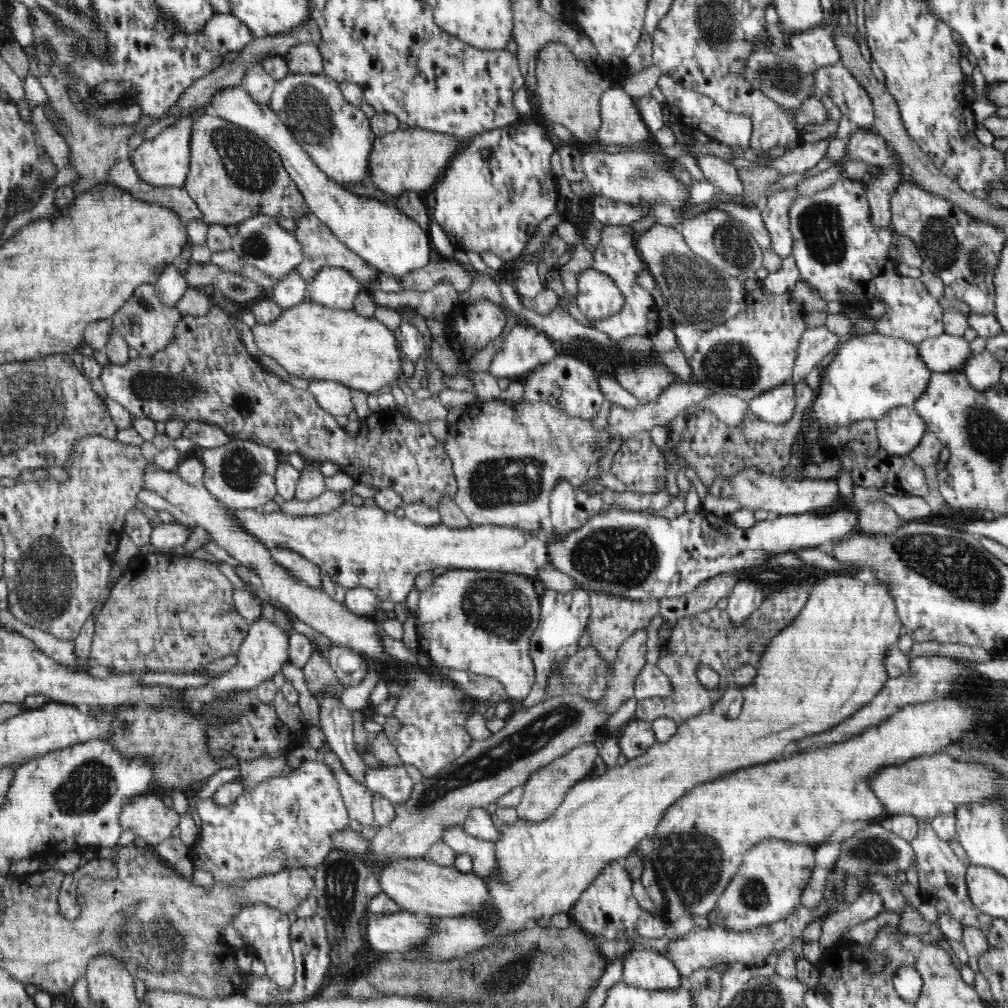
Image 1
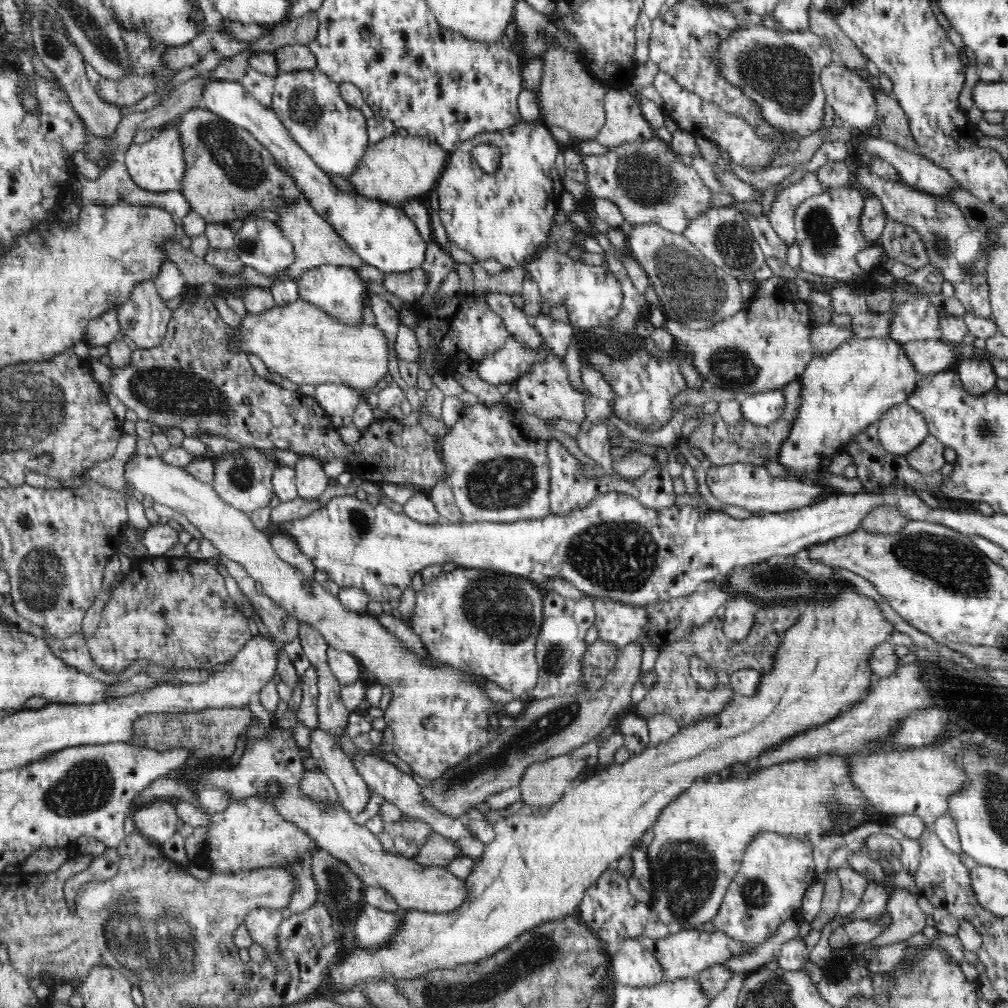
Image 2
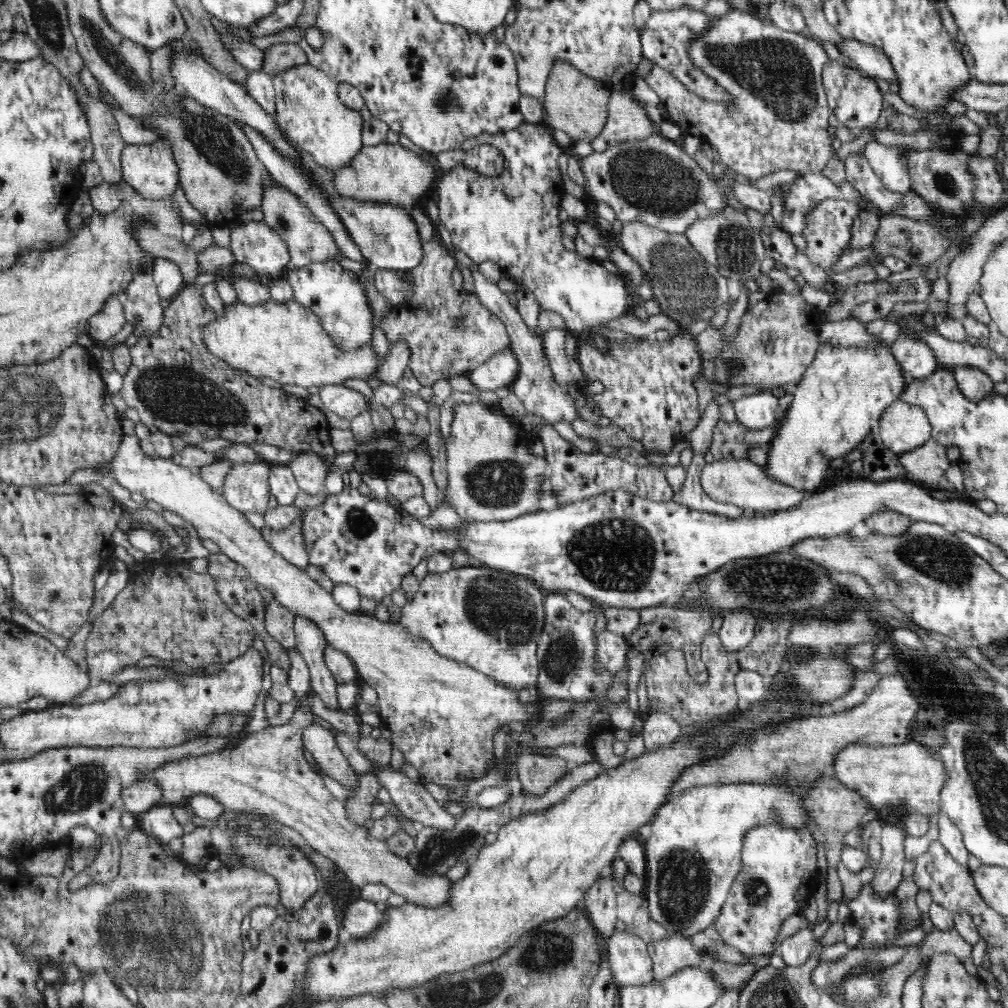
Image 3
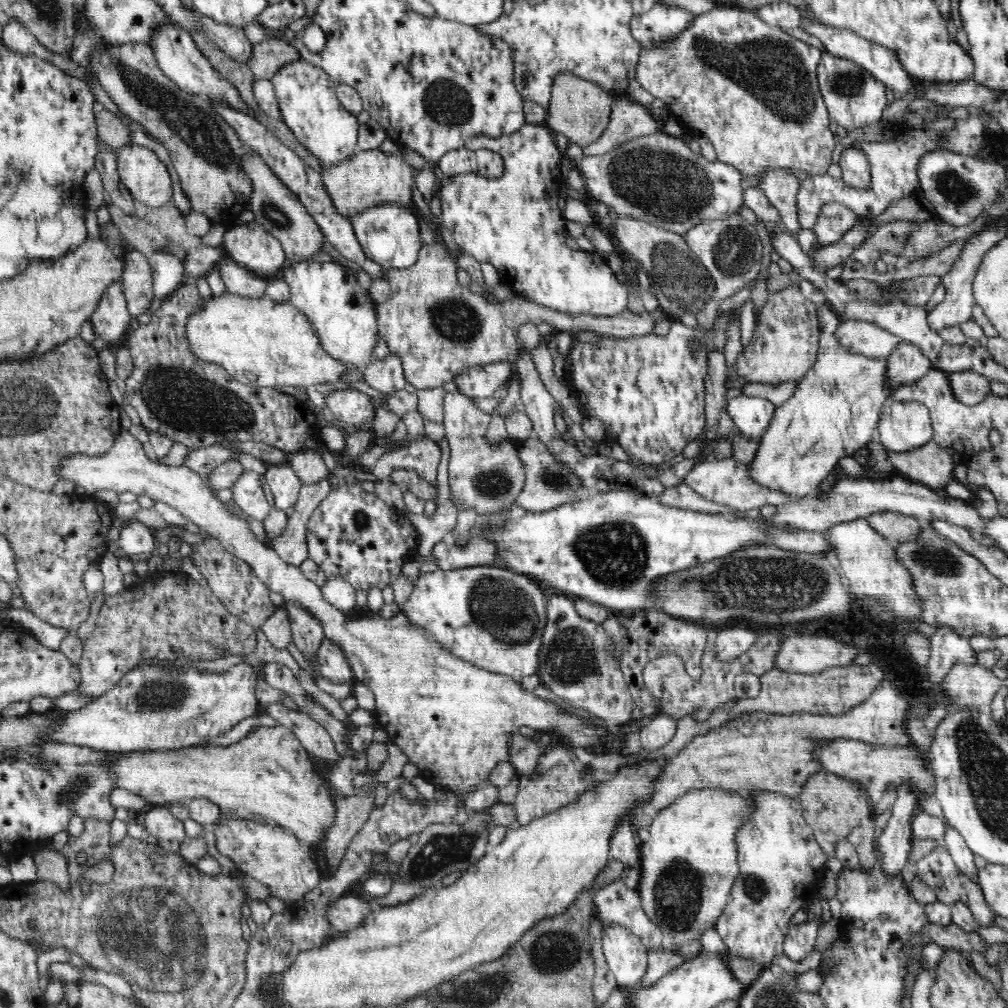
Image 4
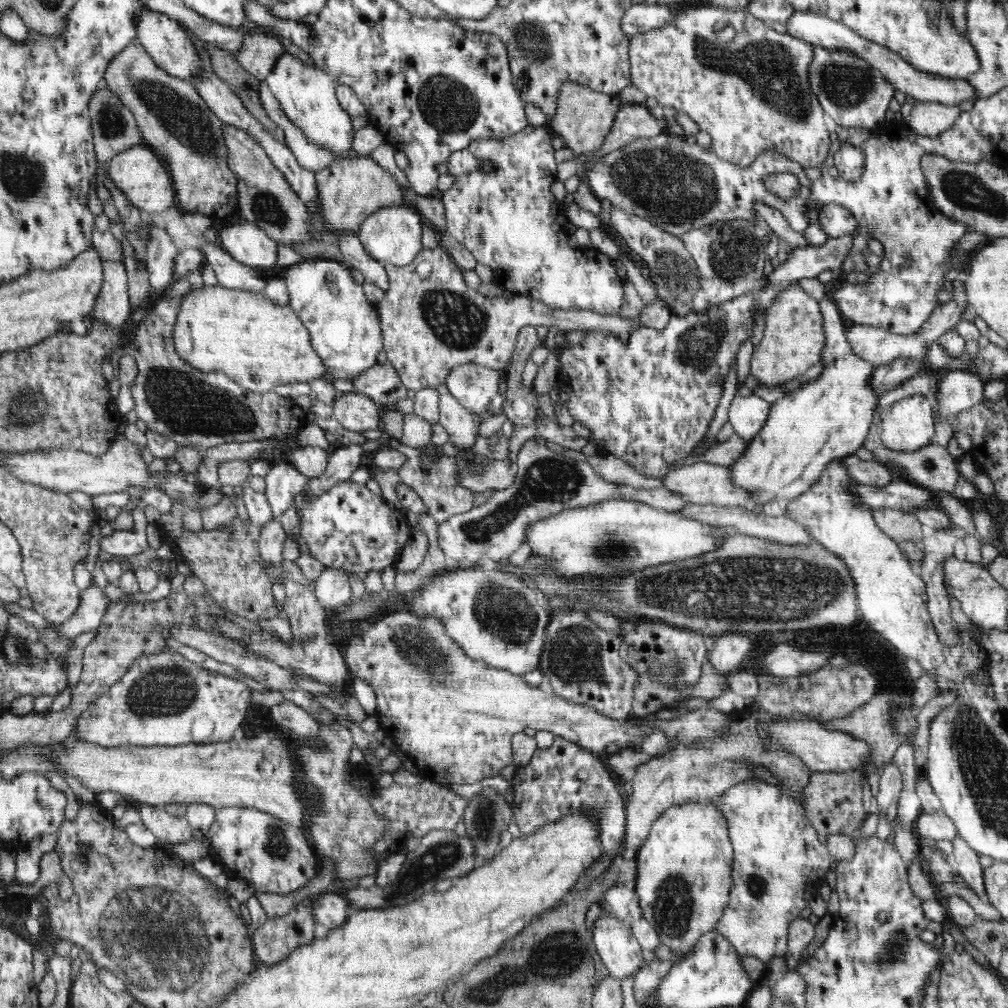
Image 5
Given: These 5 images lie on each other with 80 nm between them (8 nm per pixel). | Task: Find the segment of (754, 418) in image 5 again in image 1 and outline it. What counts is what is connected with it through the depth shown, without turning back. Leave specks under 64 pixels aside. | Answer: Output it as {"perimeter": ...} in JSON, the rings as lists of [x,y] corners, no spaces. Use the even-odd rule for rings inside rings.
{"perimeter":[[[793,382],[780,384],[755,396],[748,401],[749,412],[758,418],[758,421],[774,425],[786,424],[792,420],[795,407],[794,389],[799,385]]]}

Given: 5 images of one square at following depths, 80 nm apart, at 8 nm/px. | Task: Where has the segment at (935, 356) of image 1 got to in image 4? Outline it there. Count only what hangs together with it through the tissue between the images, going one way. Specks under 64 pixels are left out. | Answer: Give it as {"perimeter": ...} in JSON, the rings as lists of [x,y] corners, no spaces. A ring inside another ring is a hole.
{"perimeter":[[[903,341],[887,358],[885,379],[887,384],[896,387],[922,378],[932,368],[933,365],[918,345]]]}

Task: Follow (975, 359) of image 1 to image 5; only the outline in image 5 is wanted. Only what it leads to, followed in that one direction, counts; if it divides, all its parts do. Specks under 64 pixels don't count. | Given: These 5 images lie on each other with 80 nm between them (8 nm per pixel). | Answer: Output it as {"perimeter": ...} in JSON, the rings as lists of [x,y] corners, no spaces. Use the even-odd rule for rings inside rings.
{"perimeter":[[[970,371],[942,372],[936,387],[939,416],[948,419],[980,404],[985,398],[984,385],[985,381]]]}

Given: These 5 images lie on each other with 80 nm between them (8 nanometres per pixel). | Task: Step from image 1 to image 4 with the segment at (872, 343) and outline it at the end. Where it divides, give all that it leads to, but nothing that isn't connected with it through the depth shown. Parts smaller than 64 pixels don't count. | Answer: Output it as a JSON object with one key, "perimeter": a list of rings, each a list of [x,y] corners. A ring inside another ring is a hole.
{"perimeter":[[[828,302],[822,304],[817,313],[821,333],[816,362],[798,382],[793,395],[782,405],[775,406],[774,418],[766,432],[757,440],[754,458],[747,463],[749,478],[764,488],[790,494],[792,499],[812,494],[840,458],[852,457],[859,449],[867,446],[877,429],[880,407],[895,388],[887,384],[885,379],[887,360],[854,354],[850,348],[838,343],[838,337],[834,337],[834,334],[840,318]]]}

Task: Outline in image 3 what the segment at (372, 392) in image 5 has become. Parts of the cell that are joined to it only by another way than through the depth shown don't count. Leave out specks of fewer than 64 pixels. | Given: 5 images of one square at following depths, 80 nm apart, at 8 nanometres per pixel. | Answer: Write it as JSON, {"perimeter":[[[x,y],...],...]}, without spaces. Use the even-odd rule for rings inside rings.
{"perimeter":[[[398,340],[396,344],[389,347],[389,353],[379,364],[373,383],[398,387],[402,380],[402,374],[409,364],[409,358],[409,348],[405,344],[405,340]]]}

